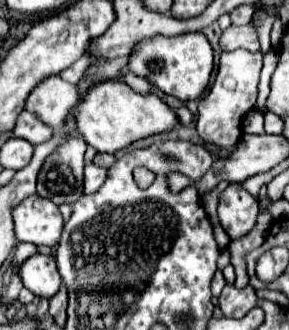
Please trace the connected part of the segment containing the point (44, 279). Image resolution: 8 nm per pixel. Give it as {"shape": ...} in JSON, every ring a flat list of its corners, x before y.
{"shape":[[34,254,26,262,22,262,18,274,22,278,22,284,42,298,54,296,62,286,62,278,56,270,54,256]]}

